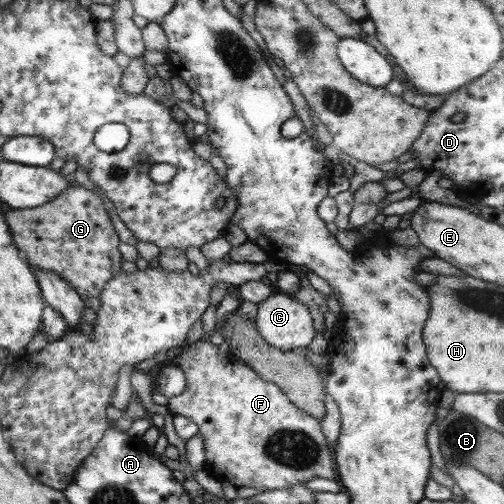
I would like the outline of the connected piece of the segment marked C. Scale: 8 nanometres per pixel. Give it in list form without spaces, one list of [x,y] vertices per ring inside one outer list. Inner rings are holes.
[[[275,293],[265,298],[263,302],[257,305],[254,324],[259,336],[275,348],[287,352],[287,350],[305,349],[311,342],[311,338],[315,336],[316,331],[312,325],[312,318],[306,306],[301,302],[297,302],[289,294]]]

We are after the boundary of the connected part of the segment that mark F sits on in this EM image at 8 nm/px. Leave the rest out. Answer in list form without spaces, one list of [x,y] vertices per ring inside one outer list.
[[[207,339],[198,340],[184,346],[179,354],[178,367],[183,372],[186,386],[181,394],[168,399],[166,407],[172,415],[187,418],[197,425],[198,434],[202,437],[202,446],[204,447],[204,464],[206,469],[217,481],[220,483],[229,482],[229,484],[232,484],[237,489],[245,486],[245,488],[255,488],[257,491],[264,491],[282,489],[299,483],[303,484],[311,480],[311,478],[328,478],[329,480],[335,480],[335,478],[337,478],[333,460],[333,450],[328,446],[323,437],[319,421],[308,416],[305,412],[298,410],[284,394],[279,391],[279,388],[277,388],[275,384],[259,379],[258,376],[255,375],[243,361],[237,359],[235,355],[229,352],[225,353],[225,355],[221,355],[219,349],[217,349],[217,345],[213,345]]]

